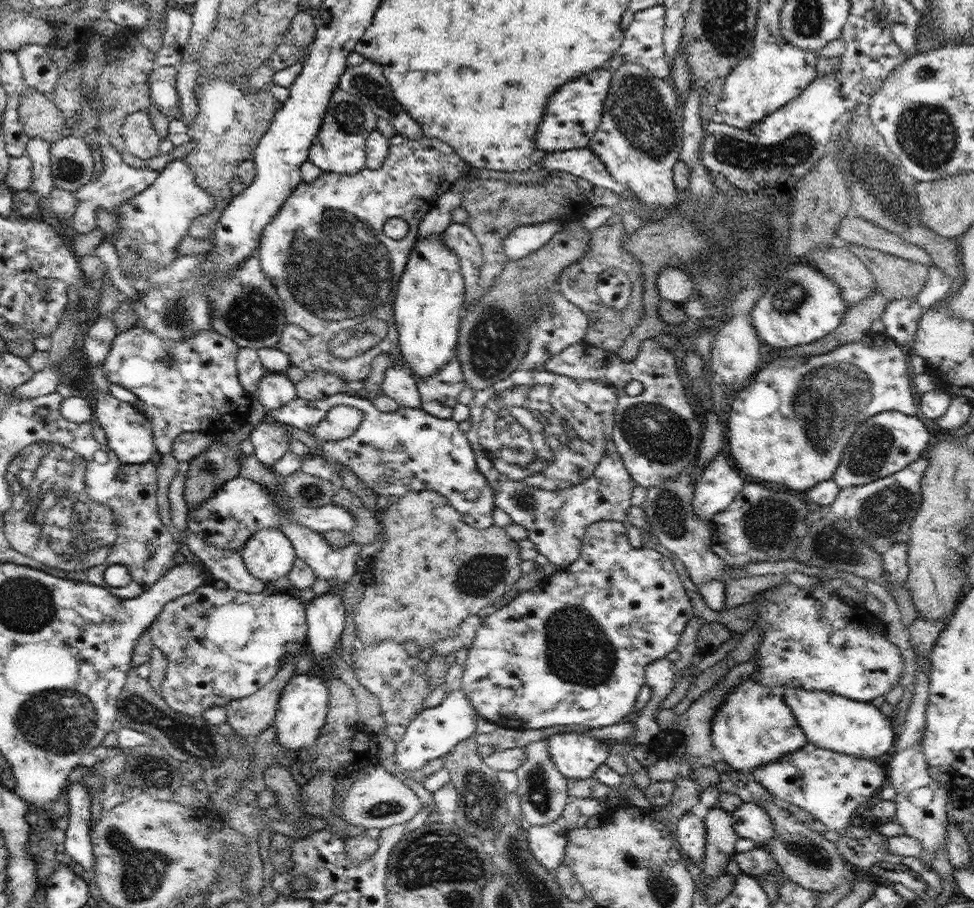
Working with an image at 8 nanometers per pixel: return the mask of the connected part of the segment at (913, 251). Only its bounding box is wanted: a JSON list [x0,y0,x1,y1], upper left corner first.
[836,217,934,267]

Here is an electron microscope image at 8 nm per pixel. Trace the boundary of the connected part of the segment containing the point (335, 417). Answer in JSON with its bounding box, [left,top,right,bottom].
[313,406,362,443]

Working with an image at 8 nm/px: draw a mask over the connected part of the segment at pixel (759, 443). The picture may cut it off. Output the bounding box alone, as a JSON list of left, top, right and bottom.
[725,333,918,493]

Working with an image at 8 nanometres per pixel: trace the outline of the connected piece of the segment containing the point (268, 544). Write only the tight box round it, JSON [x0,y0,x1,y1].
[240,527,297,582]

